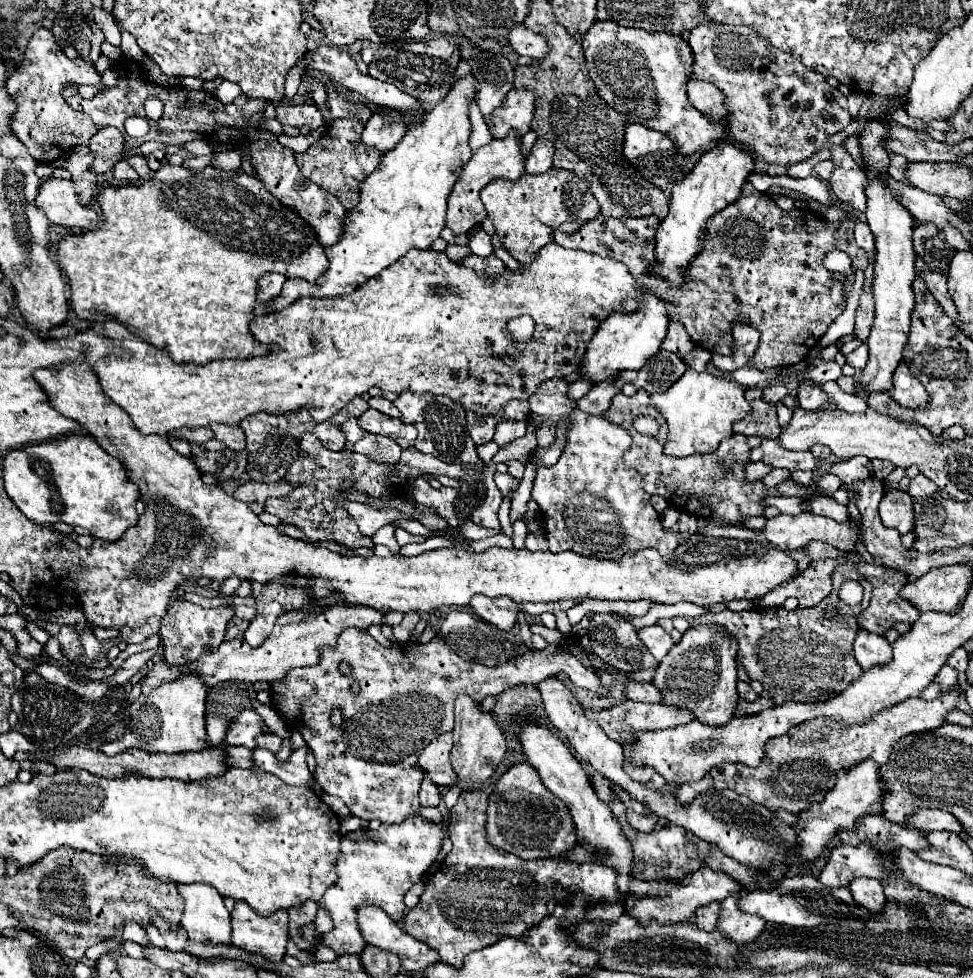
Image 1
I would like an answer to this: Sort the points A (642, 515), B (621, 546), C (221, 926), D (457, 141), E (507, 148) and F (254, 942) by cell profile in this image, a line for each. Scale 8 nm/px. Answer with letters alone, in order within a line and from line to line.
A B
C
D
E
F

